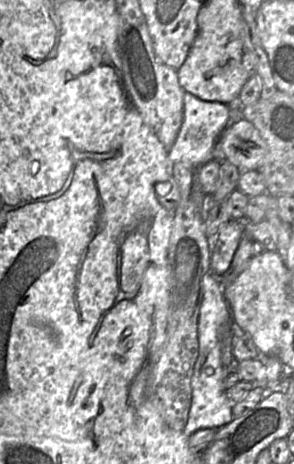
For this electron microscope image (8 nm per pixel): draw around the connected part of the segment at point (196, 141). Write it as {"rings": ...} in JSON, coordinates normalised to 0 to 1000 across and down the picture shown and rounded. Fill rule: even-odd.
{"rings":[[[626,198],[622,261],[602,297],[568,332],[578,349],[622,349],[663,362],[718,345],[759,347],[762,338],[741,319],[741,300],[779,269],[782,233],[748,220],[690,218],[643,198]]]}

